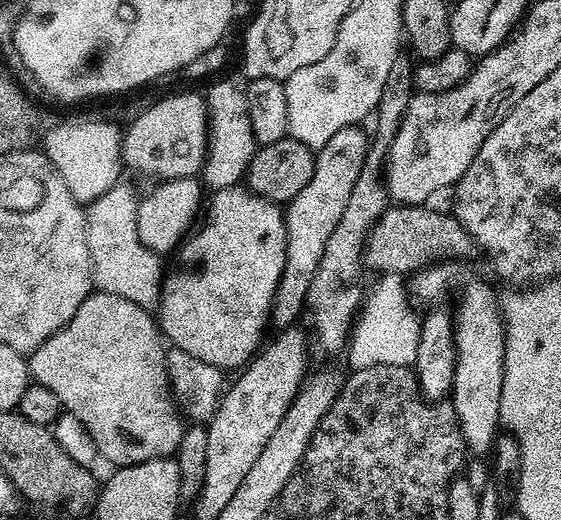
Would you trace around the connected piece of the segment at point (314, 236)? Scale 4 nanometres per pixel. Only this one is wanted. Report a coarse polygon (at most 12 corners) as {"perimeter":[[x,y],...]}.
{"perimeter":[[353,126],[319,148],[287,201],[286,266],[270,317],[301,317],[326,242],[362,174],[370,136]]}

